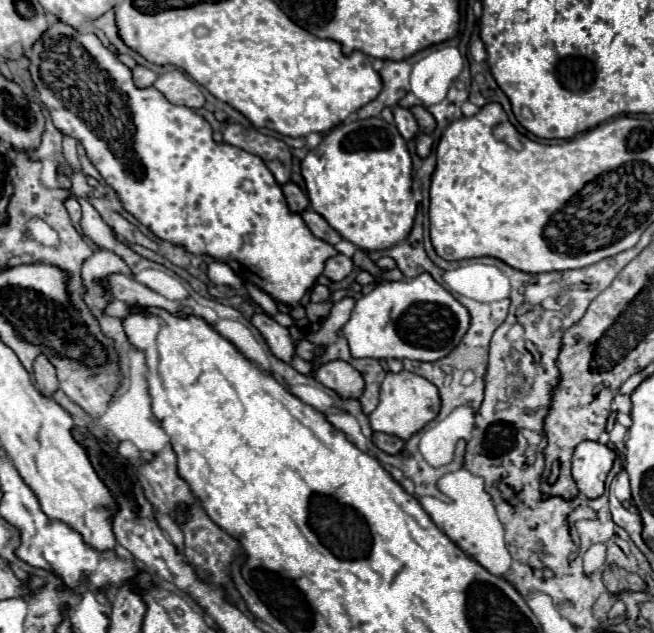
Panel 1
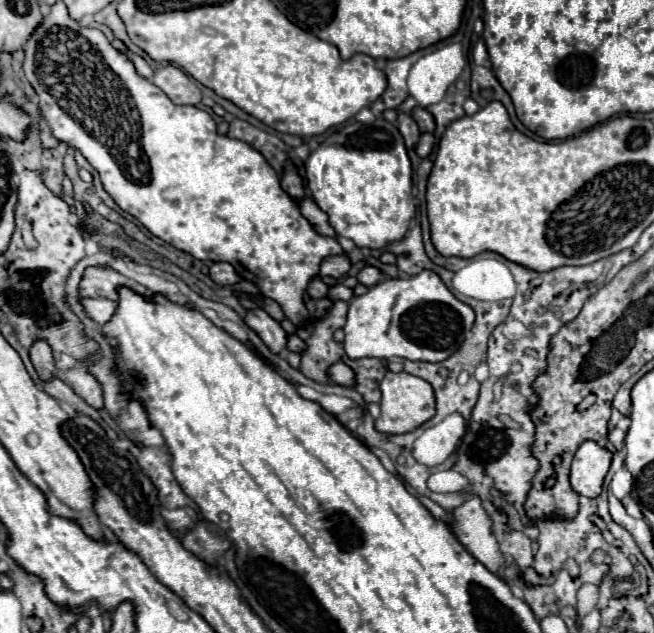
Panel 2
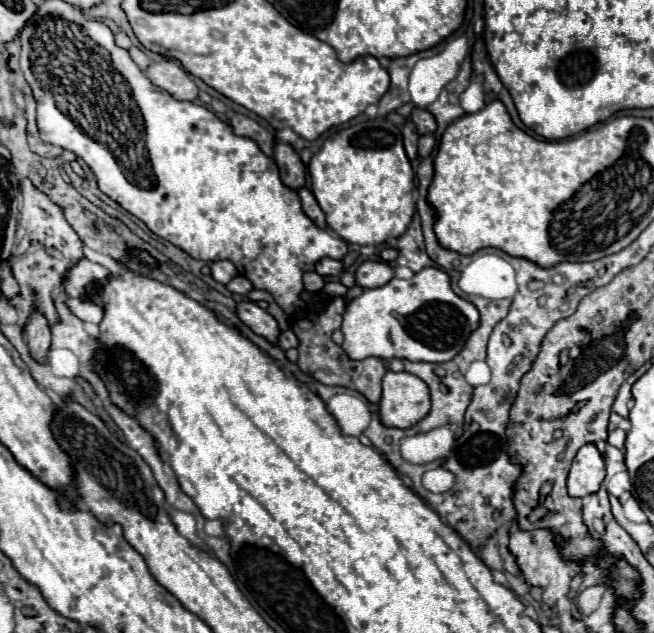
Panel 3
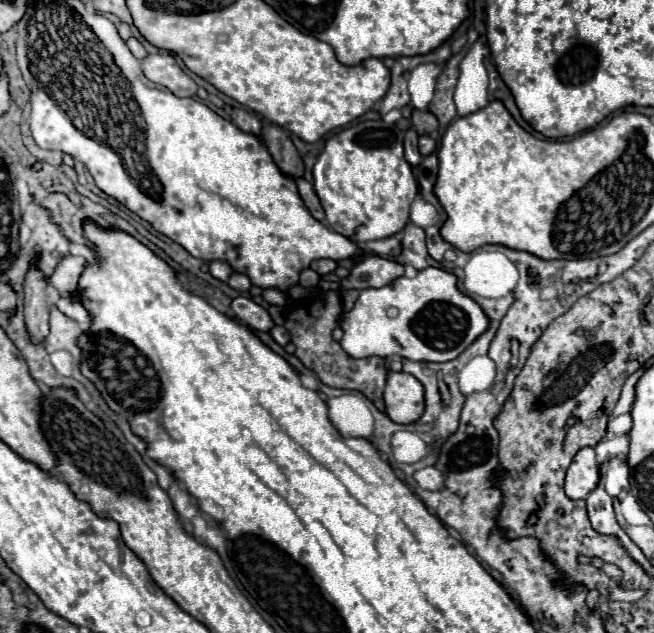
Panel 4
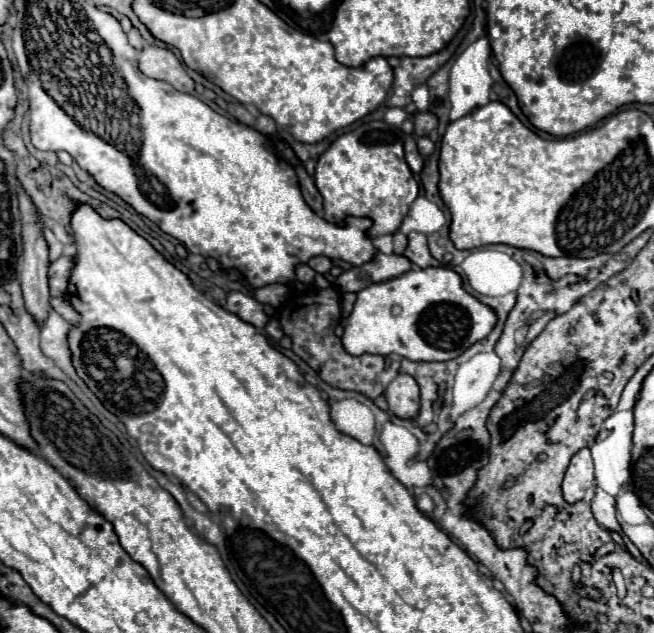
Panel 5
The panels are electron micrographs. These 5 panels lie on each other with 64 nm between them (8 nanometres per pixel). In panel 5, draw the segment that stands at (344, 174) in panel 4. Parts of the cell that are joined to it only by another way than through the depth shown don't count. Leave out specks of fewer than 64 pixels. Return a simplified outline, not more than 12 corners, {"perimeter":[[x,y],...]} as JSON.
{"perimeter":[[366,122],[318,158],[324,218],[394,234],[420,192],[404,132]]}

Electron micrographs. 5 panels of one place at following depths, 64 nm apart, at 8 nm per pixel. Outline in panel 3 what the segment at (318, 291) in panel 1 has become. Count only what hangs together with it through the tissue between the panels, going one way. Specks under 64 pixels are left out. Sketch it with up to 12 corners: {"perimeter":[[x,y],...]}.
{"perimeter":[[306,272],[304,288],[318,292],[324,286],[322,276],[316,272]]}

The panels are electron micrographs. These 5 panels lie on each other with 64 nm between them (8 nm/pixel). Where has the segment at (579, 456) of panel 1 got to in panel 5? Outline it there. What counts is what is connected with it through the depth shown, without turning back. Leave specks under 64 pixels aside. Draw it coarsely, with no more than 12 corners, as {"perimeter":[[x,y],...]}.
{"perimeter":[[588,448],[568,464],[562,498],[580,502],[594,484],[594,462]]}

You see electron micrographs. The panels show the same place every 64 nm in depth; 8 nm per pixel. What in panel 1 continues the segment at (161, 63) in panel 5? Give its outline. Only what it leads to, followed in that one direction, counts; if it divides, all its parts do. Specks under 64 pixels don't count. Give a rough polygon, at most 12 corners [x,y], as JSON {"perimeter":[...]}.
{"perimeter":[[180,70],[160,74],[154,86],[172,102],[202,108],[204,94]]}

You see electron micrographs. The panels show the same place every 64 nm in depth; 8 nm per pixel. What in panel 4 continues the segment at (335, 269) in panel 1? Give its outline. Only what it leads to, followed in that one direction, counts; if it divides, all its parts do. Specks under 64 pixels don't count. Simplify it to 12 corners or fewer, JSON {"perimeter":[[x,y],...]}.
{"perimeter":[[314,260],[310,264],[314,272],[320,276],[336,270],[336,262],[328,260]]}

